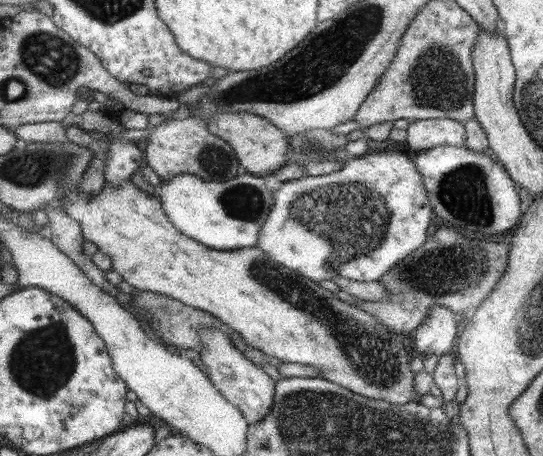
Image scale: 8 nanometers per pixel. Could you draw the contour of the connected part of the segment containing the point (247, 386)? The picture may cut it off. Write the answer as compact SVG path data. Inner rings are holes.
M200 327L198 336L202 343L202 351L199 351L200 360L214 388L242 412L249 425L262 421L273 406L276 382L271 380L259 365L251 363L251 360L235 348L226 332L221 332L215 327Z

